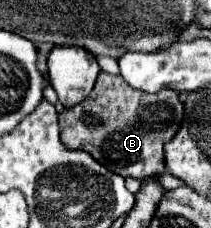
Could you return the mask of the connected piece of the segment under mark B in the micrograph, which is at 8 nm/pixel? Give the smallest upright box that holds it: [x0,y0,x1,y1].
[59,72,183,180]

